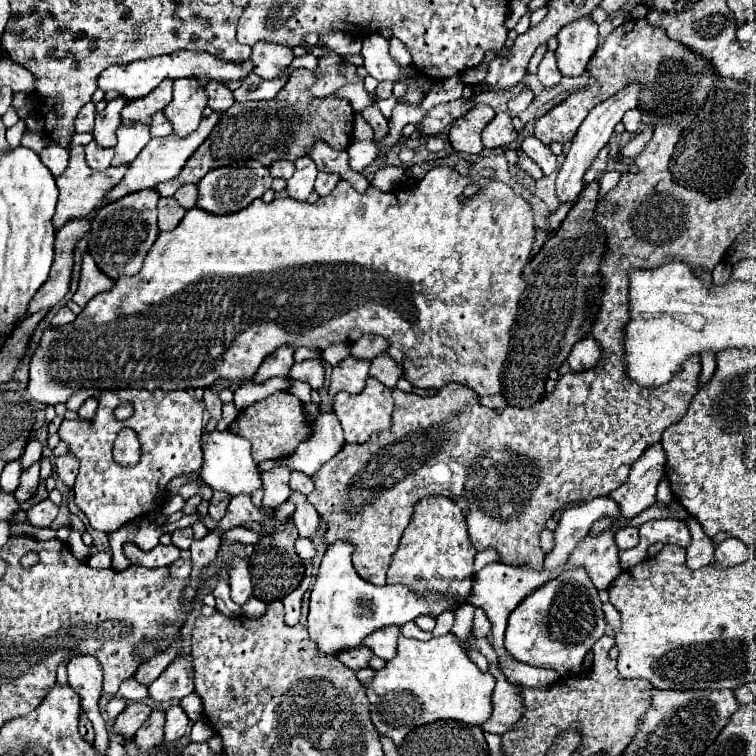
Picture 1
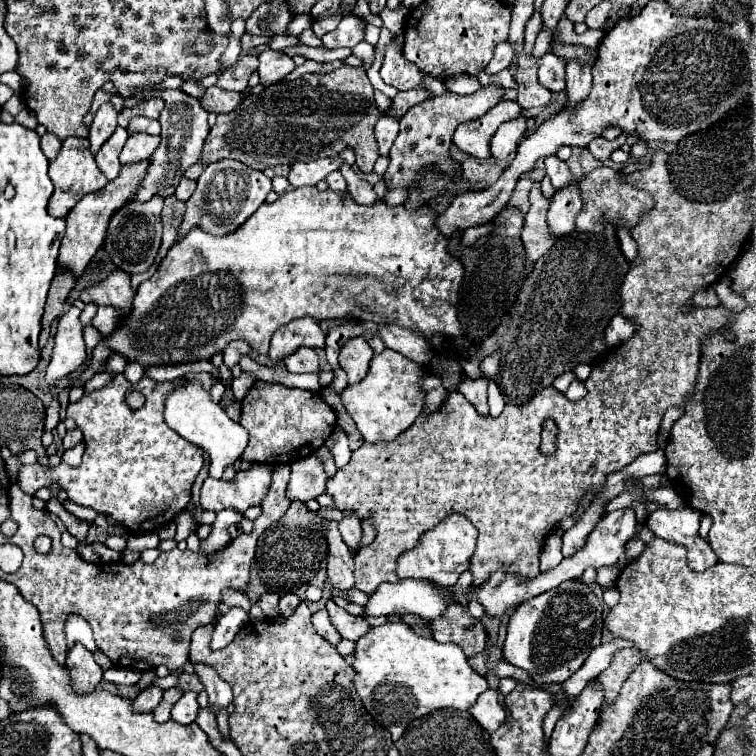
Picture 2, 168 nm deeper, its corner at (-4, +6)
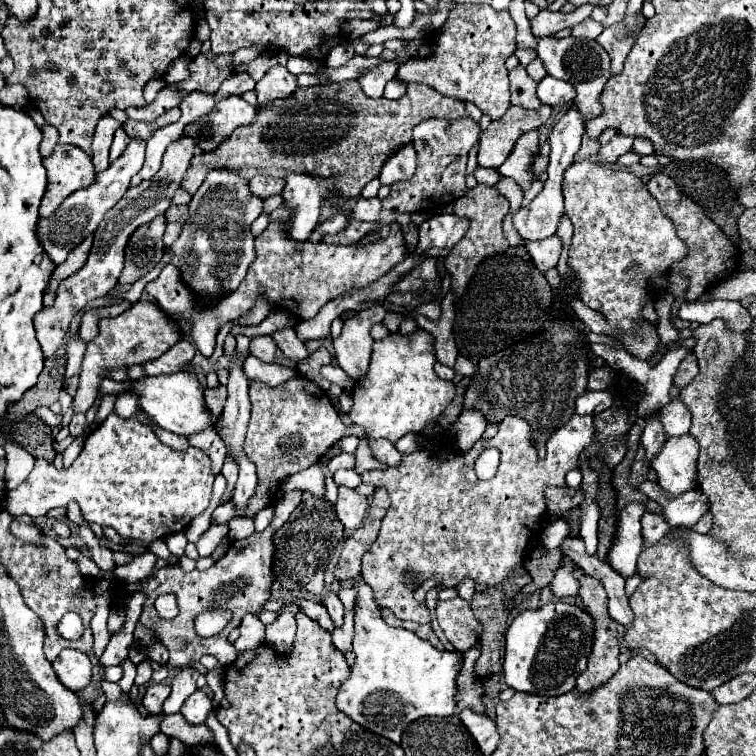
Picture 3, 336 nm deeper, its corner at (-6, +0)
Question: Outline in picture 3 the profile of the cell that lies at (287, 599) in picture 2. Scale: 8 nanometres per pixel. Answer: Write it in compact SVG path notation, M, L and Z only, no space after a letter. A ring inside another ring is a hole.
M281 612L273 624L265 626L265 632L267 632L265 640L269 642L269 646L279 654L287 654L295 638L295 614Z

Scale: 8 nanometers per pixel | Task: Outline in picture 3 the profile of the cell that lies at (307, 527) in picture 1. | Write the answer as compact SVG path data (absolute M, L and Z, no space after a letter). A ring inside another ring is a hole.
M359 574L349 582L357 592L353 636L355 664L351 668L351 676L341 684L337 708L359 722L363 728L399 744L401 734L409 722L423 716L455 714L459 692L457 666L463 662L463 654L435 650L429 642L421 640L405 628L391 628L379 616L371 586L367 586L363 576Z

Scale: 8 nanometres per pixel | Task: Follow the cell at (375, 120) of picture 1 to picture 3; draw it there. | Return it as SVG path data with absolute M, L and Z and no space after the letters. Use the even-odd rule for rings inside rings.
M411 144L403 146L403 150L395 150L391 158L383 164L381 184L393 184L397 180L407 180L415 172L415 150Z

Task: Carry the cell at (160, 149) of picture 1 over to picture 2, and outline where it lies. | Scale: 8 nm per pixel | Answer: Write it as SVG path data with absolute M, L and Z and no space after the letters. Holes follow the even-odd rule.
M147 162L123 166L121 176L117 176L117 180L111 180L105 188L91 192L89 196L83 196L83 200L79 200L75 204L75 208L65 218L67 220L67 232L63 236L63 244L59 250L59 264L65 264L65 268L73 268L73 274L77 274L77 276L83 274L83 268L91 262L91 258L95 256L95 252L103 244L105 230L107 230L111 214L119 206L123 206L129 200L129 196L133 196L133 192L137 190L137 184L141 182L141 176L145 176L147 166L149 166Z

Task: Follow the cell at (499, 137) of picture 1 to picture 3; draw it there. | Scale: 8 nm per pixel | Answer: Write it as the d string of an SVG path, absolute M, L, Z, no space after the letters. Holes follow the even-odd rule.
M531 130L531 132L523 134L523 138L519 138L519 142L515 142L507 160L497 168L499 174L501 176L511 176L513 180L519 182L519 186L523 186L523 190L527 190L533 182L531 156L537 152L537 148L539 148L537 130Z

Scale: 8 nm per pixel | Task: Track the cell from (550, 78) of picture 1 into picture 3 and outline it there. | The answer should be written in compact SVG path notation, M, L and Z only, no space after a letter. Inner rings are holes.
M545 76L537 86L537 96L543 104L549 106L563 106L575 100L575 88L569 82Z

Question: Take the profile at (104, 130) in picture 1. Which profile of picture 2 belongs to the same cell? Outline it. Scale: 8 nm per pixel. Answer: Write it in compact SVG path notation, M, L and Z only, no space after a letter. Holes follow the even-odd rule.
M107 102L97 110L97 114L91 122L89 142L91 142L91 152L93 154L103 146L103 142L107 142L107 138L115 132L115 128L117 128L117 112L115 112L113 104Z

